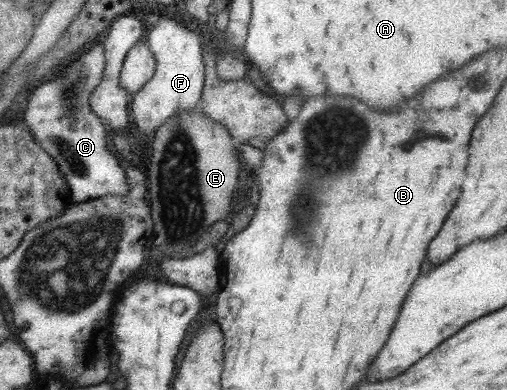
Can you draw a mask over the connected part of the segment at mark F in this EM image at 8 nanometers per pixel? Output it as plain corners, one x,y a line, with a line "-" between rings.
162,18
158,23
145,29
143,40
152,52
155,72
152,79
129,99
130,124
134,123
142,133
146,135
154,134
165,121
168,121
178,111
183,111
183,109
189,111
189,109
199,106
205,70
200,49
200,46
202,46
200,43
201,37
202,35
198,35
198,32
194,33
187,28
183,28
170,18

